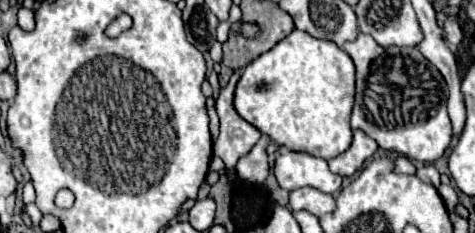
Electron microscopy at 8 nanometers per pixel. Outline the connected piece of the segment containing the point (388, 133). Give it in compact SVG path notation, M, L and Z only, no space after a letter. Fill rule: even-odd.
M358 33L358 37L342 47L356 65L356 105L352 111L352 129L366 131L382 149L398 151L412 161L432 163L440 159L450 145L452 125L448 119L448 85L438 69L426 61L418 47L382 47L370 35Z

